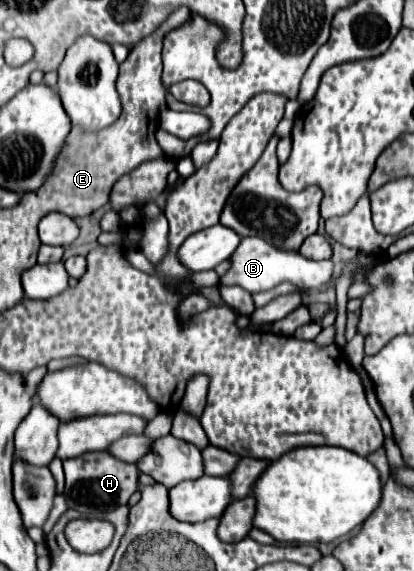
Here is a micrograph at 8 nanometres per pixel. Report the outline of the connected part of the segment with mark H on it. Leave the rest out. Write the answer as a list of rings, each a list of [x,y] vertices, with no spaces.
[[[94,451],[64,461],[66,473],[66,503],[70,509],[80,513],[108,513],[120,505],[126,505],[128,499],[140,489],[138,475],[140,469],[136,463],[126,463],[116,459],[108,451]]]

